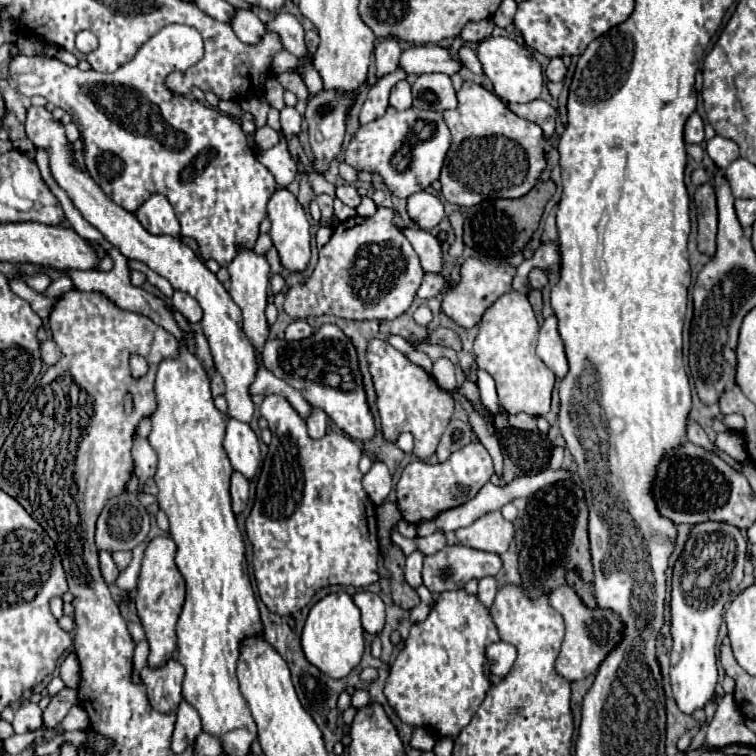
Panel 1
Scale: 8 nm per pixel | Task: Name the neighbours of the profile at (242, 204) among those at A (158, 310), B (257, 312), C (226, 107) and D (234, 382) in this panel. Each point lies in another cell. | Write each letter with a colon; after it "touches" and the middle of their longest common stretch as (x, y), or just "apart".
A: apart
B: touches (236, 252)
C: touches (228, 115)
D: touches (106, 192)

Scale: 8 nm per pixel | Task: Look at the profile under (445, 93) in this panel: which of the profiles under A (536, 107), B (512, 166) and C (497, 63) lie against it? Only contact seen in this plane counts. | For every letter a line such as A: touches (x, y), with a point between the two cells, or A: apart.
A: apart
B: touches (456, 104)
C: apart

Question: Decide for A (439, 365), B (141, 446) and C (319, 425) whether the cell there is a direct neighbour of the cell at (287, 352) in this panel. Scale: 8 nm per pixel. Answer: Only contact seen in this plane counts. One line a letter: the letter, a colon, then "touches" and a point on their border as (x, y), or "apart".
A: apart
B: apart
C: touches (324, 412)

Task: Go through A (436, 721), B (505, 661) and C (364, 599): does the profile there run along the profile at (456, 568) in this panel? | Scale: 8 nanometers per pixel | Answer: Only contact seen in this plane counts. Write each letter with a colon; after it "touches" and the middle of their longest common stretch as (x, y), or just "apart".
A: touches (449, 590)
B: apart
C: apart

